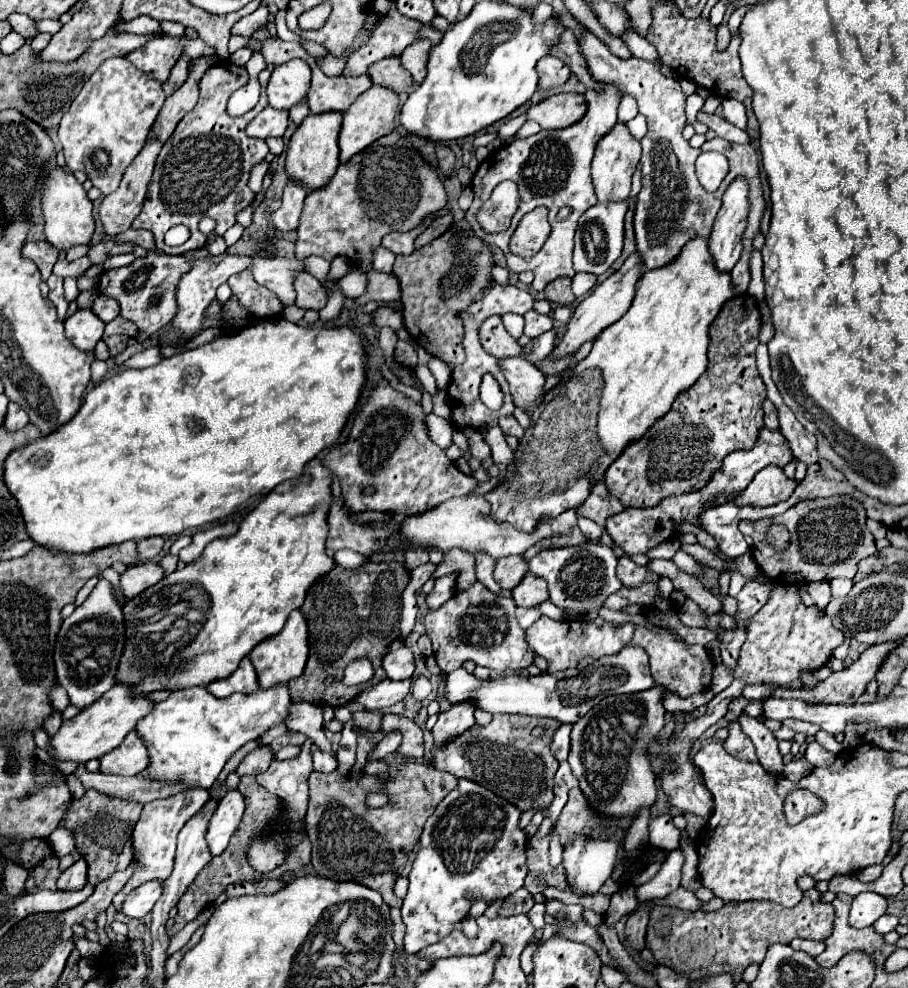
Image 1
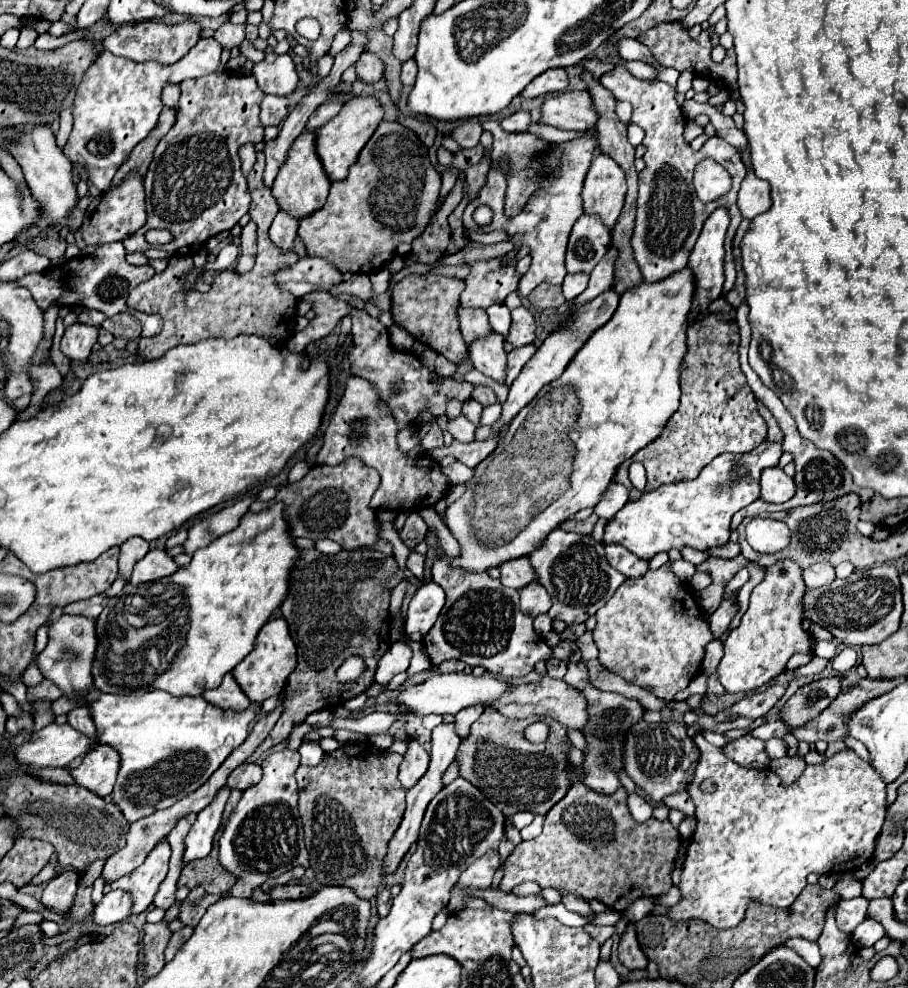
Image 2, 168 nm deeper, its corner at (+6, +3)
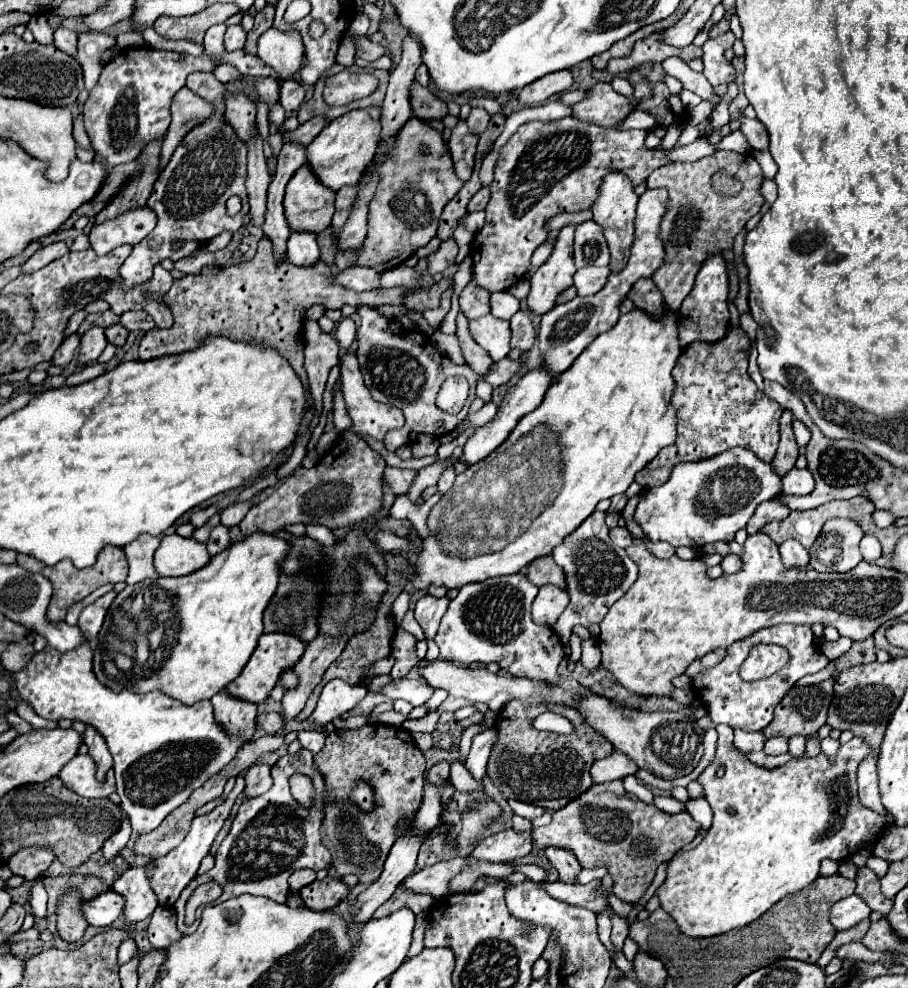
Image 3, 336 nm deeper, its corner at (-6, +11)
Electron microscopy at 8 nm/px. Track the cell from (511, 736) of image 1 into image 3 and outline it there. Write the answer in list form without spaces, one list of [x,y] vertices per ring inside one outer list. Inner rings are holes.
[[[510,701],[502,713],[498,715],[498,731],[500,739],[492,747],[488,761],[488,775],[494,785],[504,793],[506,799],[518,799],[530,805],[538,805],[544,809],[558,811],[582,793],[592,787],[590,767],[594,761],[608,757],[614,747],[612,743],[596,733],[590,725],[584,725],[584,717],[570,707],[554,707],[554,711],[562,713],[568,719],[568,711],[574,711],[570,717],[574,731],[570,735],[558,735],[548,731],[538,731],[532,727],[532,721],[548,711],[546,705],[524,705],[522,701]]]

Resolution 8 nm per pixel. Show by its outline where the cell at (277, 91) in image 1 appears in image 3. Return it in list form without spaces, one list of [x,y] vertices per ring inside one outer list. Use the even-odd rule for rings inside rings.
[[[270,27],[266,33],[262,33],[258,41],[258,57],[276,69],[282,79],[292,77],[302,67],[304,59],[304,45],[302,37],[296,29],[280,31]]]

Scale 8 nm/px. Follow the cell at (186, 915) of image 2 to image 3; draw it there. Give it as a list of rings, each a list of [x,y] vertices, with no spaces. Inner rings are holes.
[[[300,749],[294,755],[284,755],[274,767],[272,767],[272,779],[274,785],[270,791],[256,799],[246,799],[238,815],[232,823],[230,833],[222,841],[222,845],[216,851],[216,865],[206,871],[204,875],[198,875],[192,879],[192,883],[182,891],[178,901],[173,905],[178,917],[178,929],[183,935],[190,935],[197,930],[202,916],[202,908],[196,912],[196,919],[192,925],[185,923],[185,905],[190,897],[190,893],[206,883],[206,881],[216,881],[222,887],[222,895],[214,901],[218,904],[226,899],[250,893],[250,895],[264,895],[274,899],[276,903],[286,903],[288,897],[288,877],[296,869],[306,869],[306,867],[326,867],[330,865],[332,857],[326,845],[320,839],[320,825],[324,821],[324,803],[322,803],[322,791],[316,793],[314,807],[304,809],[300,807],[288,789],[288,779],[294,773],[308,773],[312,781],[322,781],[322,791],[324,791],[324,777],[322,773],[314,767],[314,755],[306,749]]]

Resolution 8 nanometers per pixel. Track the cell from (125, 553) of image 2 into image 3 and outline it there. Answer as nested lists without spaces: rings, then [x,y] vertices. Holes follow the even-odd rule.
[[[140,535],[132,543],[124,545],[124,555],[126,555],[128,567],[130,567],[130,573],[126,579],[128,585],[158,577],[154,563],[152,563],[152,557],[154,557],[154,551],[158,549],[158,545],[160,545],[160,539],[152,537],[152,535]]]

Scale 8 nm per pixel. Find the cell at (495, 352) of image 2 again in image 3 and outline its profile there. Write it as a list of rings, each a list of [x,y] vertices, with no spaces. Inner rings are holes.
[[[484,315],[476,321],[470,321],[470,335],[490,353],[494,361],[504,359],[510,351],[510,323],[504,319]]]

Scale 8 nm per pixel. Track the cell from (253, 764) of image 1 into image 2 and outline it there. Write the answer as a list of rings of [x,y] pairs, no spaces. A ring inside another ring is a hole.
[[[242,763],[230,773],[228,787],[244,791],[244,789],[256,785],[260,781],[260,777],[262,777],[262,767],[260,765],[256,765],[256,763]]]

